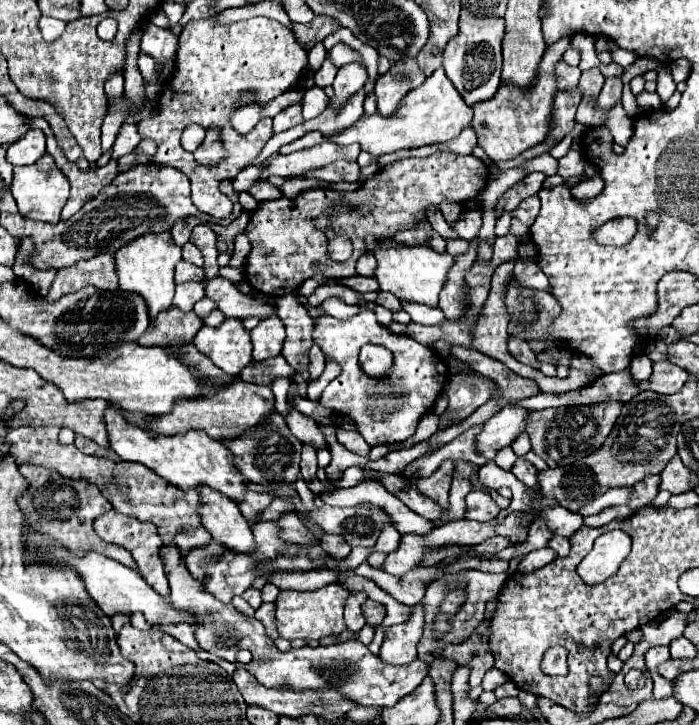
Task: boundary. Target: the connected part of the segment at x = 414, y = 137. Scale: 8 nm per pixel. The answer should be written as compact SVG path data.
M436 69L418 89L412 89L404 101L402 107L392 117L382 117L378 113L374 115L362 115L362 119L352 125L350 129L342 131L338 137L334 135L334 143L350 145L360 143L362 151L368 151L372 155L384 155L398 149L414 149L430 143L442 143L450 141L460 135L464 127L468 127L472 121L472 107L462 101L462 95L458 89L454 89L452 81L446 77L444 69Z

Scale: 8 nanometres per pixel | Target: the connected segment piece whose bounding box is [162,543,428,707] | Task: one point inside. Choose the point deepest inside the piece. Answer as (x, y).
(348, 667)

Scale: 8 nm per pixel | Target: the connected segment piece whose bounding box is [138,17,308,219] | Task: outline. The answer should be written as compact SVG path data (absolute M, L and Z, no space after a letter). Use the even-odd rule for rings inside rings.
M252 17L230 25L214 25L210 19L190 21L179 36L176 65L166 81L168 85L162 87L158 97L158 111L152 111L148 119L138 123L138 133L142 139L152 139L156 143L158 149L154 163L176 167L190 179L192 201L202 213L218 219L228 217L232 213L232 201L220 191L220 181L234 179L260 155L266 141L272 137L272 119L268 117L260 119L258 125L246 135L240 135L232 127L230 117L242 107L238 101L250 95L256 105L266 105L286 89L298 87L300 75L306 67L308 51L298 45L292 29L268 17ZM194 123L204 129L218 127L224 151L228 155L218 165L200 165L190 151L182 149L182 131Z

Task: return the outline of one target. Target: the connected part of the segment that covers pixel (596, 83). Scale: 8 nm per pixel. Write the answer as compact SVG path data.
M590 69L586 73L582 73L580 77L580 89L582 89L582 97L598 97L600 89L604 85L604 77L600 73L600 69Z

